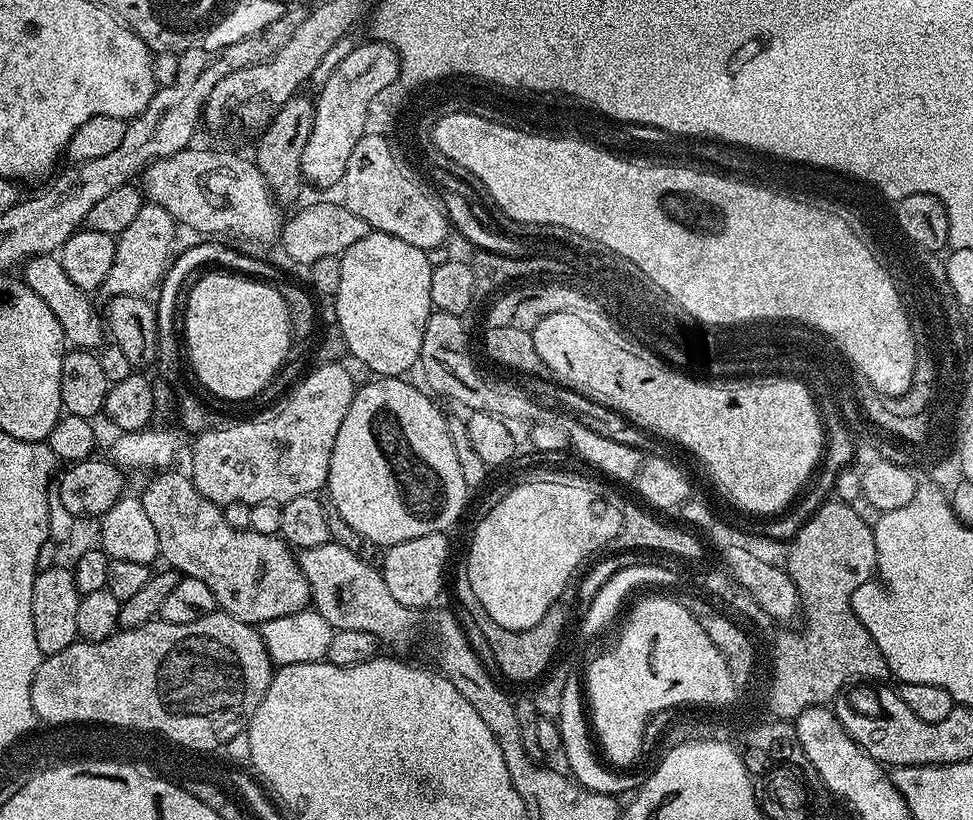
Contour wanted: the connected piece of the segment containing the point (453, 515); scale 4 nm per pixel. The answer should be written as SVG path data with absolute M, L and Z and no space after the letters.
M399 376L372 378L369 384L361 383L356 389L356 397L350 402L350 410L346 410L346 418L342 418L342 430L338 430L338 438L334 442L326 492L332 495L329 496L330 503L338 506L338 514L342 514L342 518L346 518L346 522L350 522L350 526L358 530L358 534L362 534L371 544L391 546L406 542L410 538L422 538L422 534L444 532L464 512L464 503L470 496L470 490L466 482L462 482L462 469L458 467L458 457L454 454L454 442L450 442L448 416L440 413L439 406L433 397L416 388L411 379Z

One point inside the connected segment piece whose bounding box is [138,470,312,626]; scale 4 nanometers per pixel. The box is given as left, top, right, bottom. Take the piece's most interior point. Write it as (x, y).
(254, 577)

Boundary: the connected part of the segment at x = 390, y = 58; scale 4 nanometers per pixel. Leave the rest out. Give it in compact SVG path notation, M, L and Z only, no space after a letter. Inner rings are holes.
M369 39L369 44L357 43L352 54L347 55L330 76L326 86L315 97L315 116L313 130L309 134L301 158L301 174L309 184L320 188L332 188L344 179L346 162L350 162L350 150L366 135L368 114L374 106L369 104L368 96L373 96L376 88L389 85L392 76L401 79L400 59L389 44Z

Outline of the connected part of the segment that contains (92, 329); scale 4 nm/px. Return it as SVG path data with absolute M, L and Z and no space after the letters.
M49 254L46 256L30 256L23 261L22 280L30 286L30 290L34 290L34 294L38 294L38 298L42 298L42 302L46 302L46 306L50 306L54 318L58 318L58 326L62 326L64 331L64 339L73 349L76 350L96 350L105 343L106 328L98 317L92 313L93 297L87 292L83 292L78 286L74 286L74 282L70 282L66 270L62 270L62 262L59 255Z

